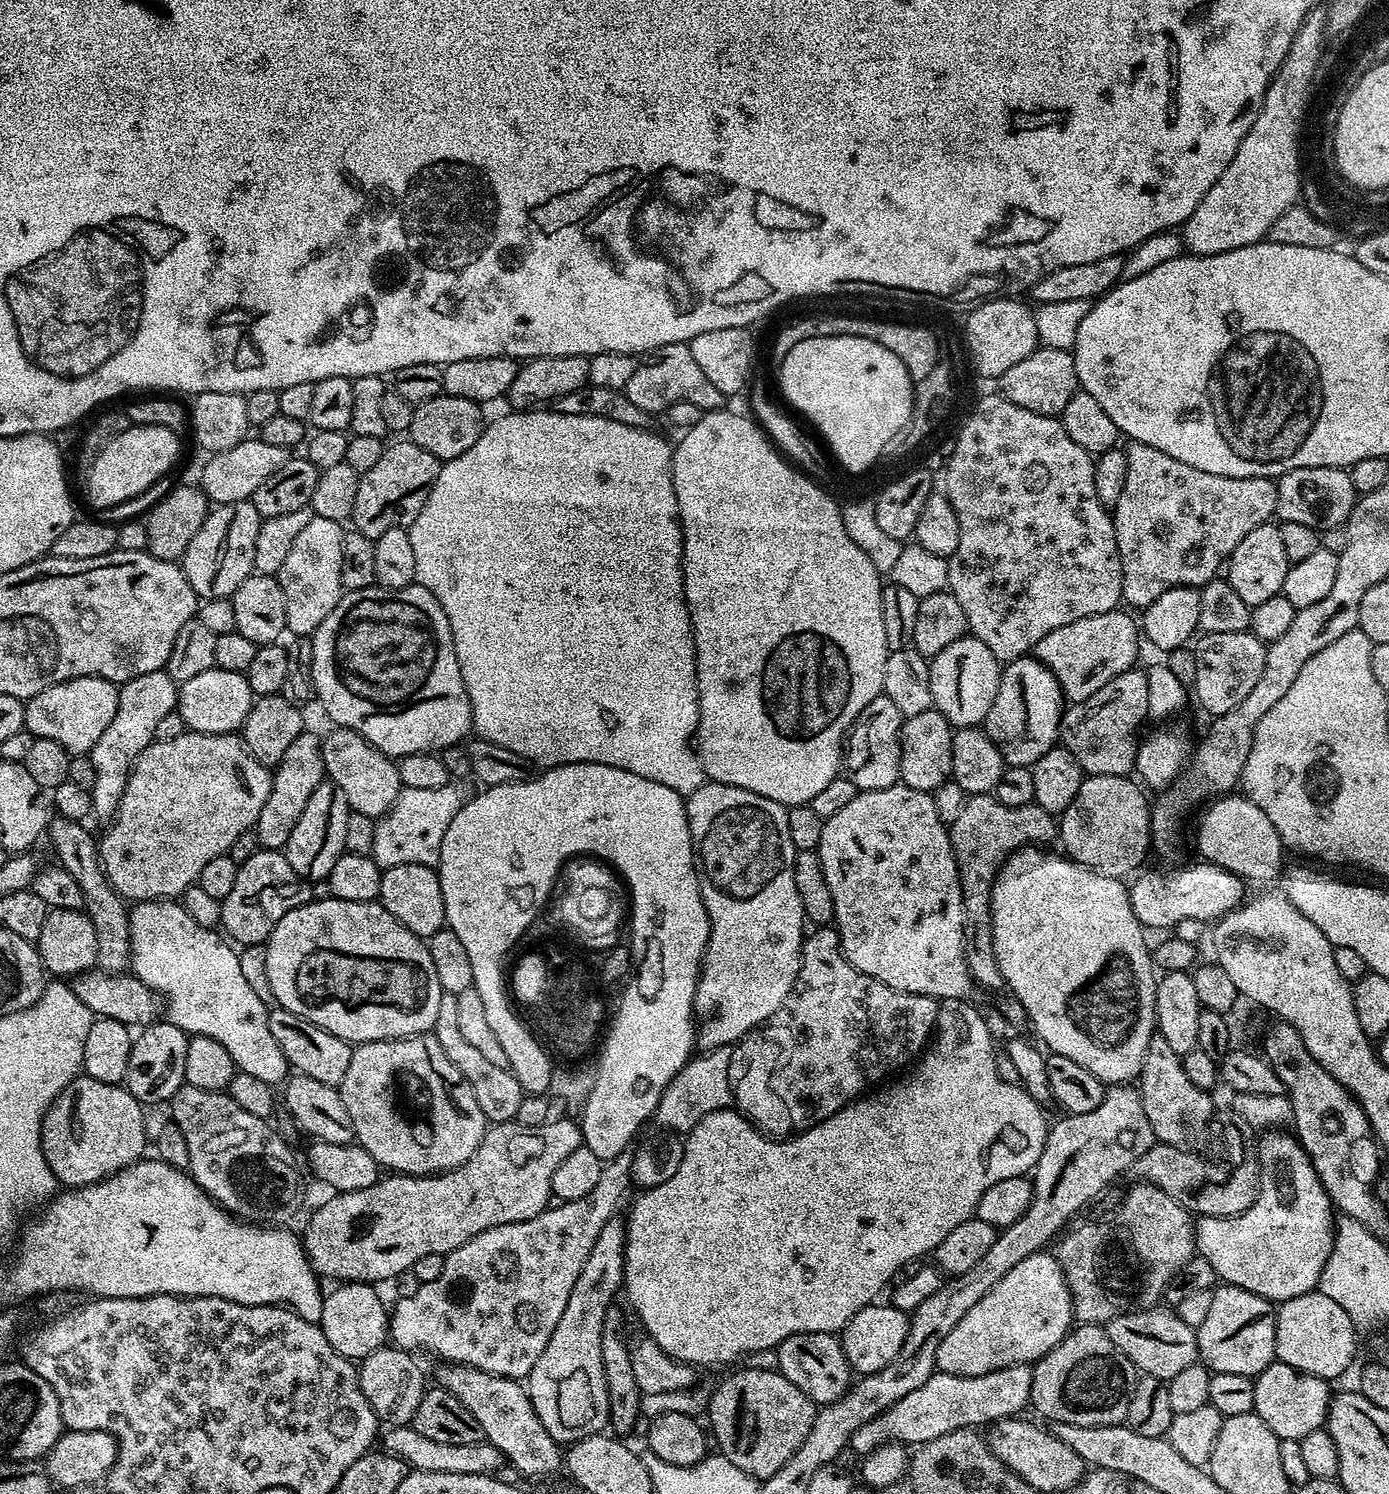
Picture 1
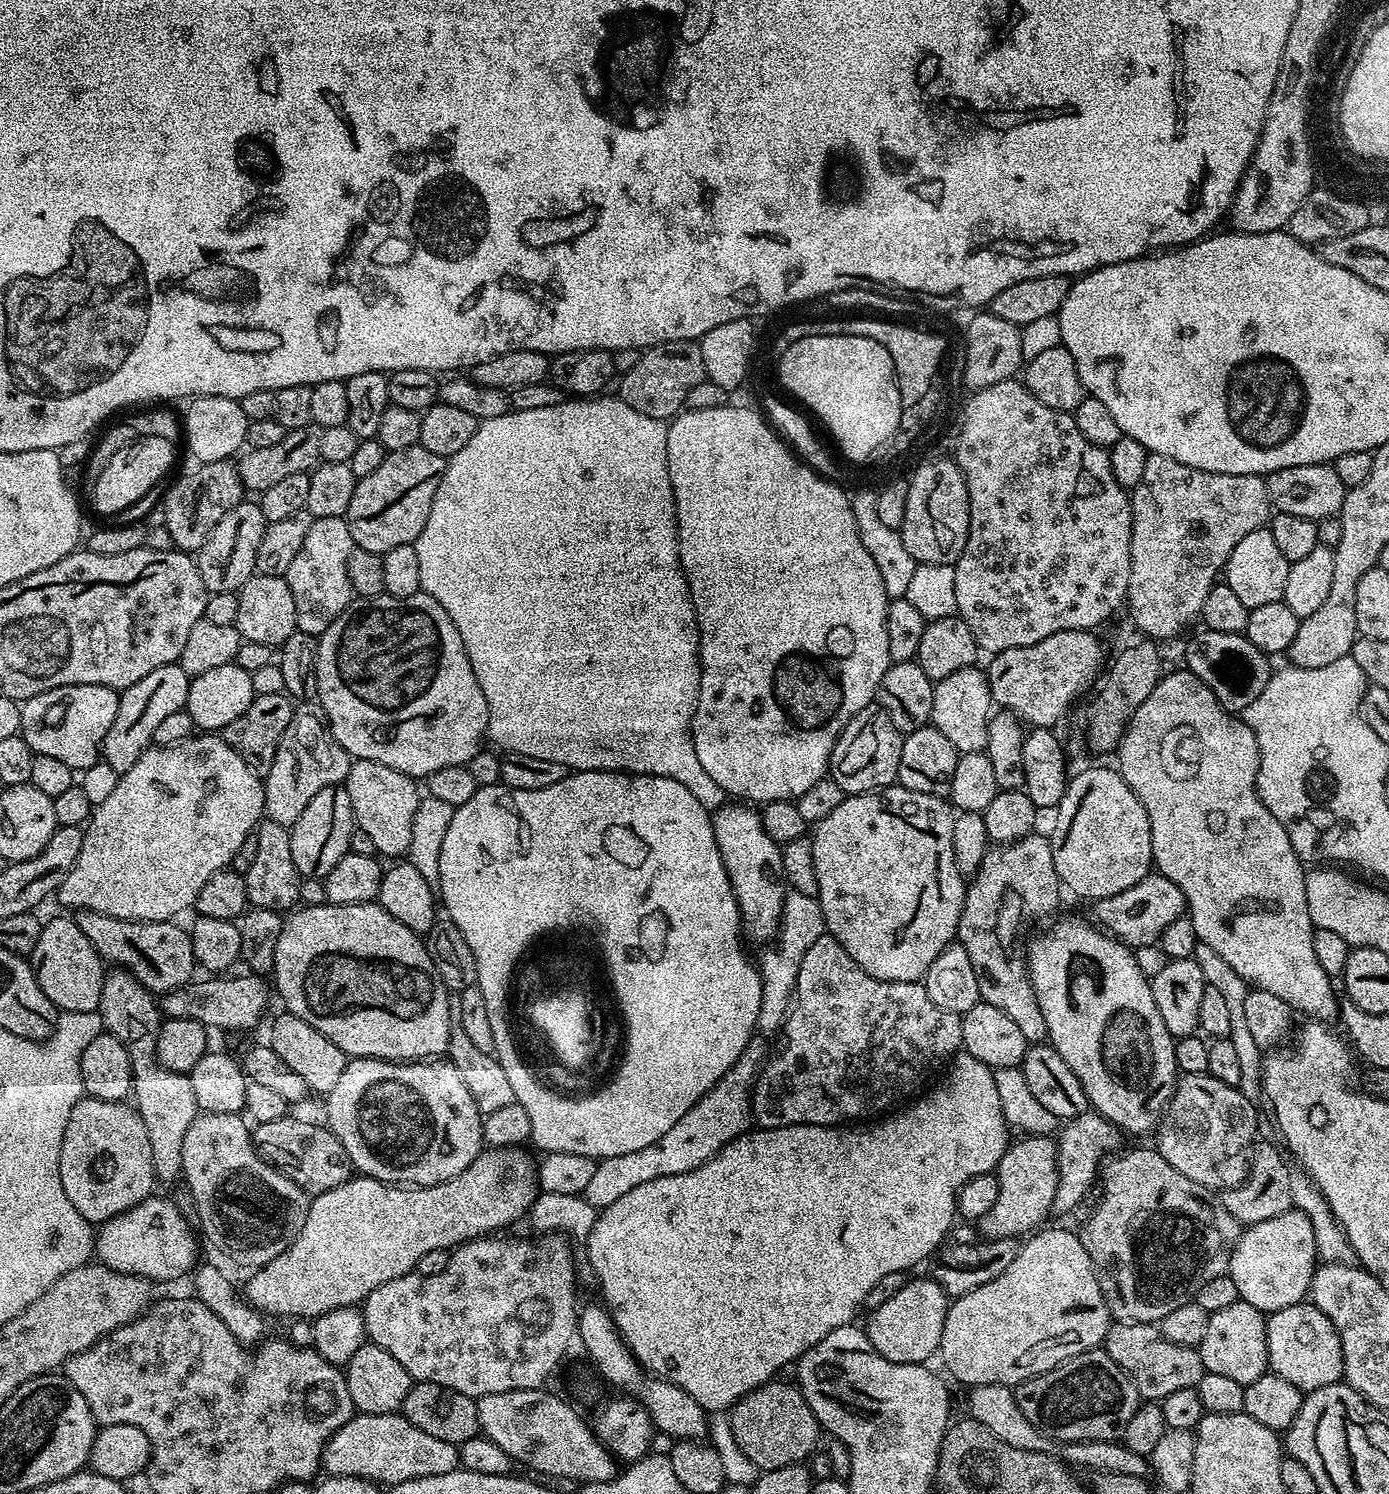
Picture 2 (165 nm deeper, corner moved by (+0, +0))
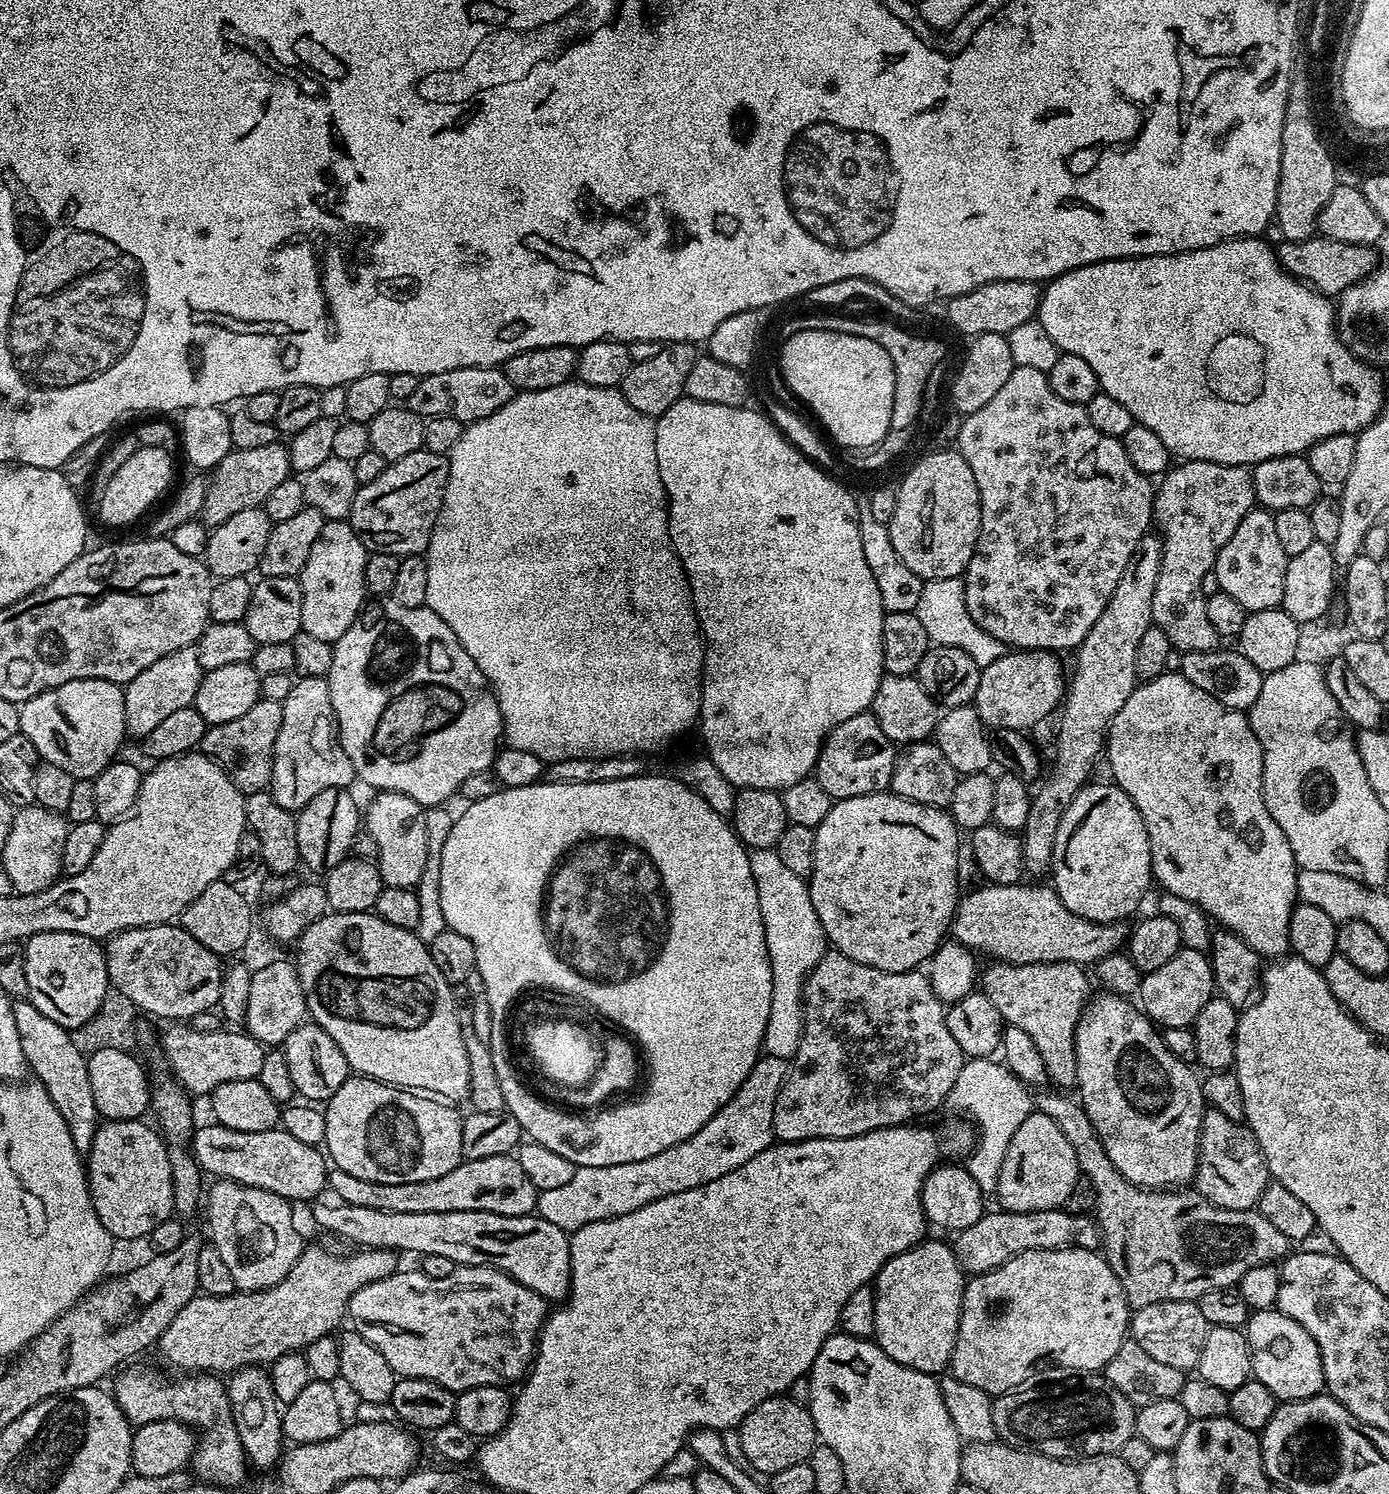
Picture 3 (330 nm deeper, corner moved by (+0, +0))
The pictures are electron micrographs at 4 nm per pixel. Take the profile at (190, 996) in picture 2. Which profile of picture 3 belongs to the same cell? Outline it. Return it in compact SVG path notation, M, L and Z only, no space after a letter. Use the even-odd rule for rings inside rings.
M272 960L265 968L255 969L250 982L250 996L246 1002L246 1018L243 1027L248 1035L265 1046L283 1045L298 1025L308 1016L302 982L296 973L295 963L288 960Z

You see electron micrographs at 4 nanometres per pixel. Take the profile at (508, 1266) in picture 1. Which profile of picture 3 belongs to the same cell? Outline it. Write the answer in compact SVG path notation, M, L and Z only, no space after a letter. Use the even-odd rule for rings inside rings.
M465 1264L458 1266L447 1278L426 1278L419 1270L397 1270L354 1293L346 1316L349 1321L352 1319L354 1331L362 1334L362 1338L390 1362L397 1377L438 1382L438 1386L459 1394L478 1386L512 1386L512 1383L523 1381L535 1357L540 1330L549 1312L549 1305L541 1296L505 1272Z

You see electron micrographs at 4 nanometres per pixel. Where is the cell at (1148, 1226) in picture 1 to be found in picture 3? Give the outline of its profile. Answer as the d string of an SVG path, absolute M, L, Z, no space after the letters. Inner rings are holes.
M1040 1090L1034 1096L1035 1111L1046 1114L1050 1118L1054 1118L1054 1122L1058 1122L1058 1130L1062 1130L1062 1134L1066 1134L1070 1146L1074 1146L1074 1154L1078 1158L1078 1166L1080 1167L1083 1179L1092 1183L1092 1188L1096 1191L1096 1212L1094 1211L1094 1219L1100 1226L1100 1239L1102 1241L1102 1255L1107 1260L1108 1265L1114 1270L1114 1274L1118 1278L1118 1282L1122 1282L1122 1290L1128 1299L1129 1309L1135 1310L1142 1306L1154 1306L1154 1302L1170 1302L1171 1300L1191 1300L1196 1302L1200 1296L1219 1288L1231 1288L1239 1285L1241 1278L1247 1274L1252 1268L1262 1268L1265 1266L1275 1265L1277 1262L1283 1261L1284 1257L1289 1255L1290 1241L1286 1238L1286 1234L1282 1234L1282 1230L1277 1230L1271 1222L1266 1222L1266 1218L1262 1218L1262 1214L1258 1210L1226 1210L1214 1206L1209 1200L1200 1195L1195 1190L1149 1190L1147 1188L1139 1188L1134 1186L1126 1178L1122 1176L1120 1171L1114 1166L1114 1162L1110 1162L1110 1158L1106 1154L1106 1150L1102 1146L1102 1142L1098 1138L1098 1134L1094 1130L1094 1126L1090 1122L1090 1118L1085 1114L1084 1108L1080 1105L1079 1099L1070 1097L1060 1090Z

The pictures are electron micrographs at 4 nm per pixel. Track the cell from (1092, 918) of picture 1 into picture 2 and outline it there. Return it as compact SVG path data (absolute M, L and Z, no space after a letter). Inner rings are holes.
M1064 920L1060 932L1044 932L1026 944L1028 977L1034 986L1038 1006L1042 1006L1042 1018L1046 1018L1047 1043L1062 1054L1062 1062L1074 1070L1074 1078L1082 1082L1082 1090L1086 1090L1086 1098L1095 1111L1117 1124L1121 1133L1152 1134L1157 1131L1172 1093L1176 1091L1176 1040L1170 1030L1166 1030L1158 1006L1154 1006L1152 985L1149 977L1138 970L1135 951L1084 920Z

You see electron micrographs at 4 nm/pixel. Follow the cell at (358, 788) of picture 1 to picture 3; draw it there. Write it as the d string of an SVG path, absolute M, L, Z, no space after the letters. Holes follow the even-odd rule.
M377 791L368 804L368 812L363 813L362 820L366 830L378 842L378 858L375 866L380 871L380 880L385 888L411 888L422 878L426 870L426 858L430 846L426 843L426 818L414 798L397 792Z

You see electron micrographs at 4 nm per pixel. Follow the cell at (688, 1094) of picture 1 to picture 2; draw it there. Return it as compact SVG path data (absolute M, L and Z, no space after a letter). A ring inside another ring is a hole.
M753 1034L746 1050L738 1054L738 1062L722 1074L722 1078L711 1088L693 1108L686 1110L658 1142L646 1146L646 1150L638 1150L634 1154L618 1154L614 1158L599 1161L594 1170L592 1181L586 1185L582 1193L586 1202L597 1210L602 1210L622 1194L630 1194L634 1186L642 1186L642 1182L654 1182L654 1178L666 1178L674 1174L686 1174L698 1166L702 1166L714 1154L723 1150L731 1140L737 1140L749 1131L753 1123L752 1094L756 1081L770 1055L770 1044L760 1034Z

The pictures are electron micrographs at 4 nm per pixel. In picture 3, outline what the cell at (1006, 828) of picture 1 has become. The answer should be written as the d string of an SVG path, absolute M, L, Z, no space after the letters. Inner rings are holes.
M992 962L989 965L982 972L982 990L986 998L990 998L994 1006L998 1006L998 1014L1002 1014L1005 1025L1018 1026L1018 1030L1034 1038L1034 1046L1038 1046L1038 1054L1042 1054L1042 1062L1046 1062L1051 1083L1060 1090L1075 1089L1076 1027L1090 999L1088 976L1084 973L1087 971L1081 965L1070 962Z

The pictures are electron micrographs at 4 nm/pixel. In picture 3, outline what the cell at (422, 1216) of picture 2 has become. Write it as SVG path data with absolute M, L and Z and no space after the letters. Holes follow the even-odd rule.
M308 1246L294 1262L290 1272L272 1288L259 1292L236 1290L228 1296L198 1294L186 1302L178 1314L174 1314L174 1322L170 1322L170 1326L166 1326L160 1335L158 1349L161 1358L170 1367L181 1368L179 1371L184 1374L233 1374L242 1368L271 1366L283 1355L303 1353L310 1342L318 1342L318 1338L335 1333L341 1327L340 1319L345 1319L350 1298L362 1290L362 1286L378 1282L397 1271L398 1256L395 1251L373 1248L353 1252L356 1252L353 1256L339 1260L324 1248Z

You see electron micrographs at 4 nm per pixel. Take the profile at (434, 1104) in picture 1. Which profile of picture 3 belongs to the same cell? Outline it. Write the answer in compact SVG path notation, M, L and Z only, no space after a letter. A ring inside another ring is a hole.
M349 1075L323 1109L327 1159L339 1171L366 1182L428 1182L441 1178L465 1159L463 1119L452 1108L451 1103L416 1090Z

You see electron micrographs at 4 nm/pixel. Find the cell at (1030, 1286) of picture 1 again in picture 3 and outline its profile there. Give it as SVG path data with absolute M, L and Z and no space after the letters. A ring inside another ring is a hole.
M1063 1248L1062 1250L1026 1250L1022 1254L1012 1256L1002 1266L989 1272L973 1275L964 1285L964 1307L960 1310L960 1325L956 1335L956 1345L950 1361L951 1375L957 1376L962 1382L970 1382L970 1386L978 1386L978 1390L986 1390L989 1396L1003 1396L1005 1392L1015 1392L1027 1385L1028 1380L1036 1372L1036 1367L1043 1360L1049 1360L1060 1368L1072 1368L1076 1374L1096 1374L1104 1369L1118 1354L1118 1346L1122 1346L1130 1332L1130 1309L1128 1299L1122 1290L1122 1282L1114 1274L1107 1260L1099 1251L1091 1248Z

